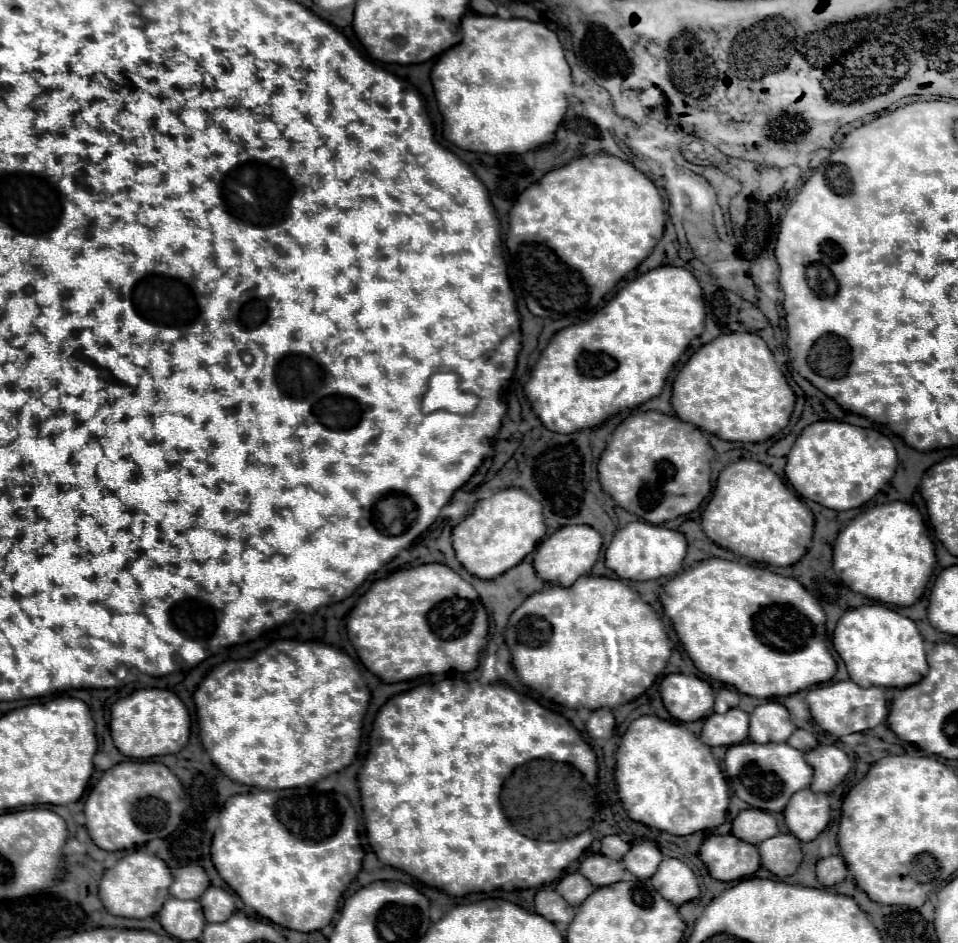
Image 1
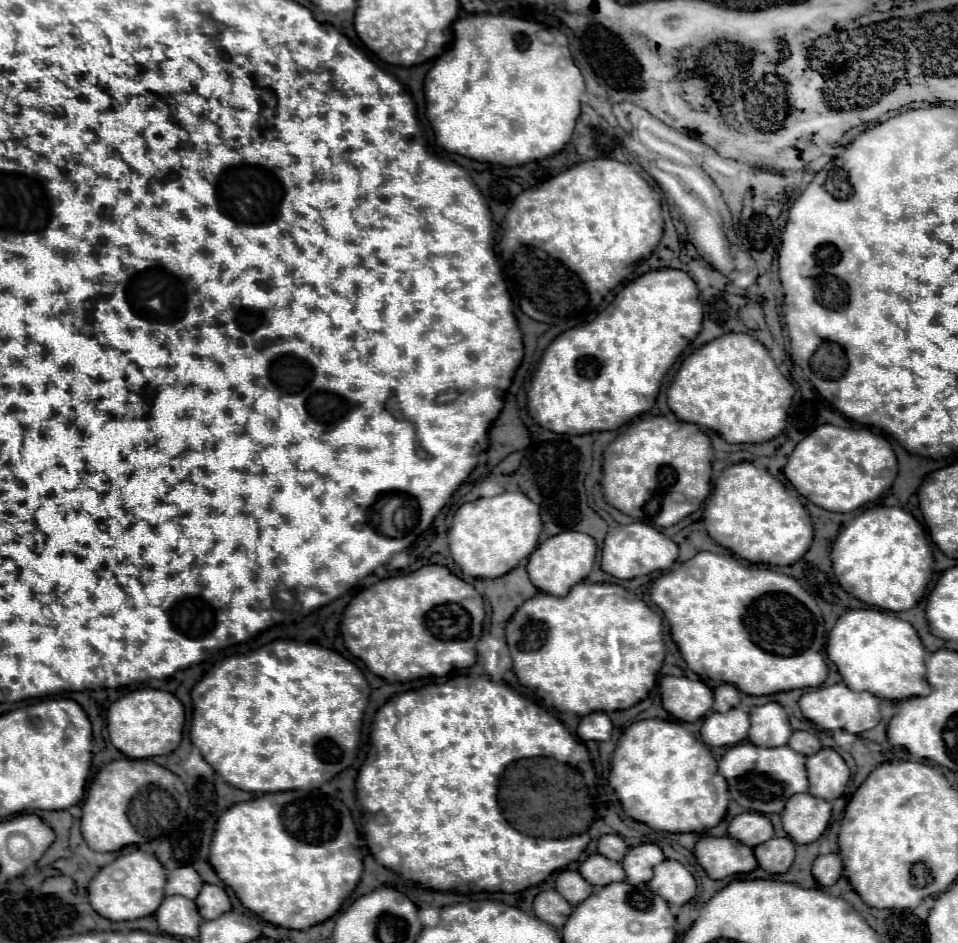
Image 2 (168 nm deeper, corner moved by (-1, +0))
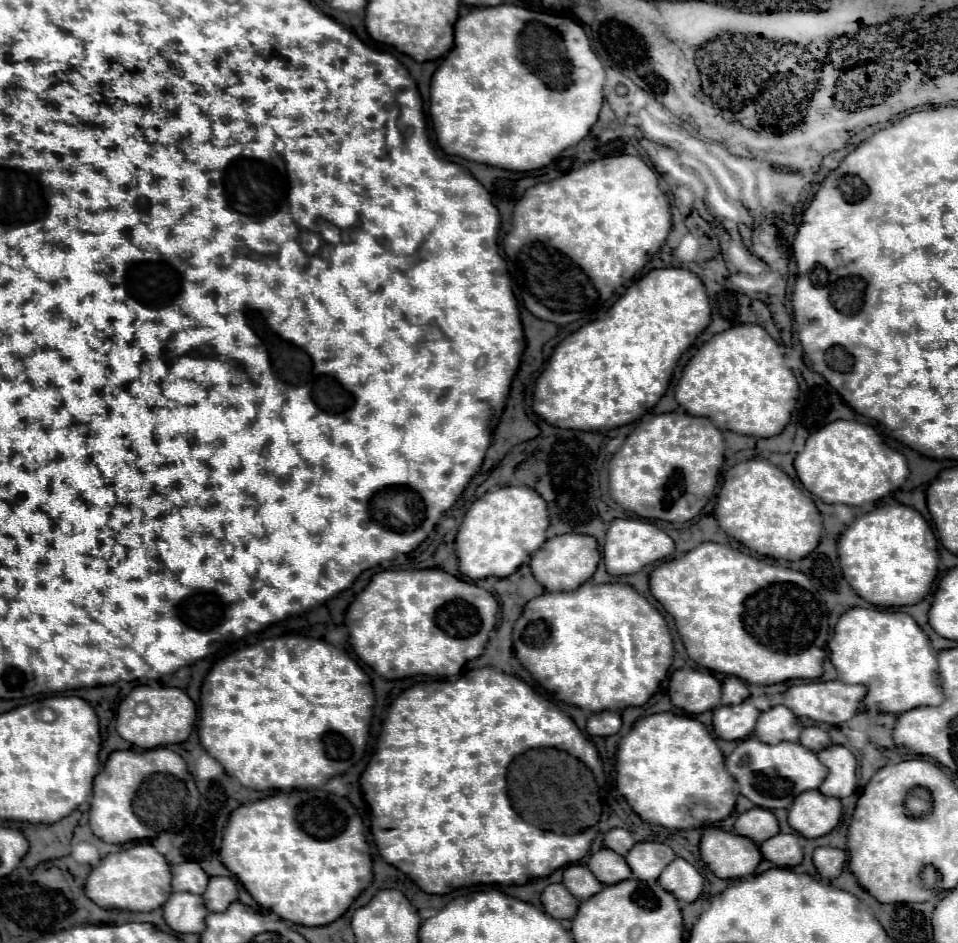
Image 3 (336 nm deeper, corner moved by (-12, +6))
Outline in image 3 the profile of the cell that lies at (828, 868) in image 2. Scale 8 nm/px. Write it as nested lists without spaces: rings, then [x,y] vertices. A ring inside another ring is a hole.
[[[815,848],[813,852],[813,864],[823,880],[839,878],[845,860],[847,860],[847,854],[839,848]]]

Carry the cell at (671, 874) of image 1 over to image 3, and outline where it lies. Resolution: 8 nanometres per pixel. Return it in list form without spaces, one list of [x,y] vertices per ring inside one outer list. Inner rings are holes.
[[[675,858],[659,876],[659,884],[683,902],[695,902],[703,892],[701,874],[683,858]]]

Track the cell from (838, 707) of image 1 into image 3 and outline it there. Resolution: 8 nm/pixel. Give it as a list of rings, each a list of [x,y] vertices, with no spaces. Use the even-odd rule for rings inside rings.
[[[831,680],[831,682],[805,682],[805,684],[795,684],[789,686],[785,692],[781,694],[773,694],[769,696],[769,706],[777,706],[777,704],[785,704],[795,716],[799,718],[809,718],[813,722],[819,724],[841,724],[847,722],[853,714],[857,714],[863,706],[861,700],[867,694],[865,686],[849,686],[841,680]]]

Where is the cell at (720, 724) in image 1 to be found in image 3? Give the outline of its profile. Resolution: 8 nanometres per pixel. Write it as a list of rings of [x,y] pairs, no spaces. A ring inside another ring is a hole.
[[[747,700],[737,706],[717,706],[713,710],[713,730],[723,740],[745,740],[755,730],[759,714]]]

